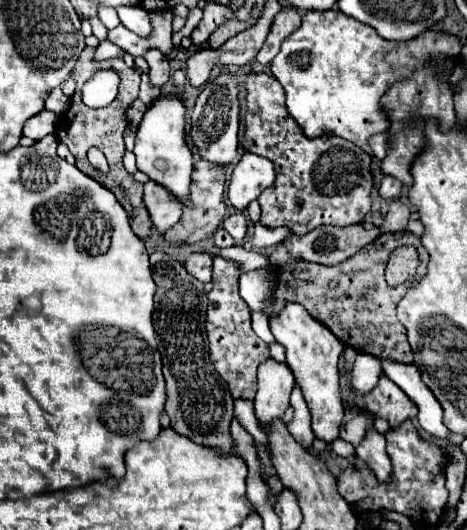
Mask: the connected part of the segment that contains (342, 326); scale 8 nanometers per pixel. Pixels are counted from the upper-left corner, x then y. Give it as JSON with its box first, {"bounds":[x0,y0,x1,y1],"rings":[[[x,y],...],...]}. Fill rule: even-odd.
{"bounds":[274,231,428,363],"rings":[[[400,231],[382,233],[378,239],[374,239],[374,243],[366,245],[354,257],[346,259],[346,263],[326,267],[292,261],[276,267],[280,283],[276,289],[274,313],[278,313],[284,303],[296,301],[304,305],[314,319],[324,323],[344,345],[350,345],[362,353],[370,353],[378,359],[412,363],[414,355],[406,339],[406,329],[400,321],[396,321],[396,307],[402,299],[402,293],[406,293],[406,287],[390,287],[384,279],[384,267],[390,253],[402,245],[414,245],[418,249],[418,255],[428,255],[428,251],[422,247],[420,237],[410,231]]]}

